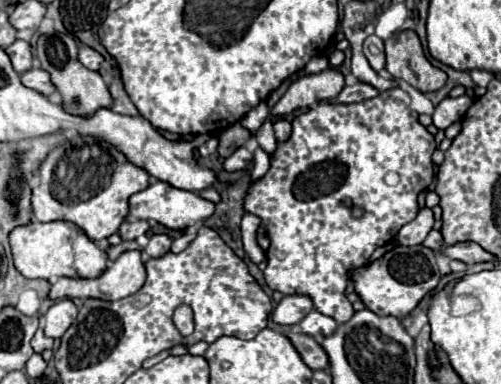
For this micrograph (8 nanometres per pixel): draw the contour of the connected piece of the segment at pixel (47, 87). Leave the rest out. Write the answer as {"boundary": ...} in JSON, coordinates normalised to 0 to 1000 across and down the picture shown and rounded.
{"boundary":[[[58,180],[58,185],[42,190],[42,216],[58,232],[70,232],[70,237],[86,242],[86,247],[110,242],[110,221],[102,216],[102,201],[86,180]]]}

